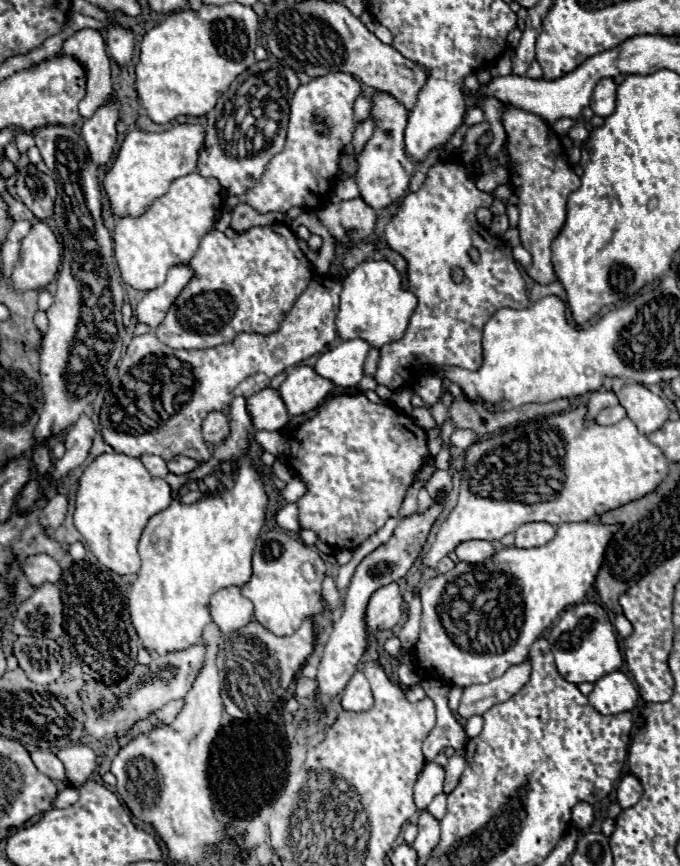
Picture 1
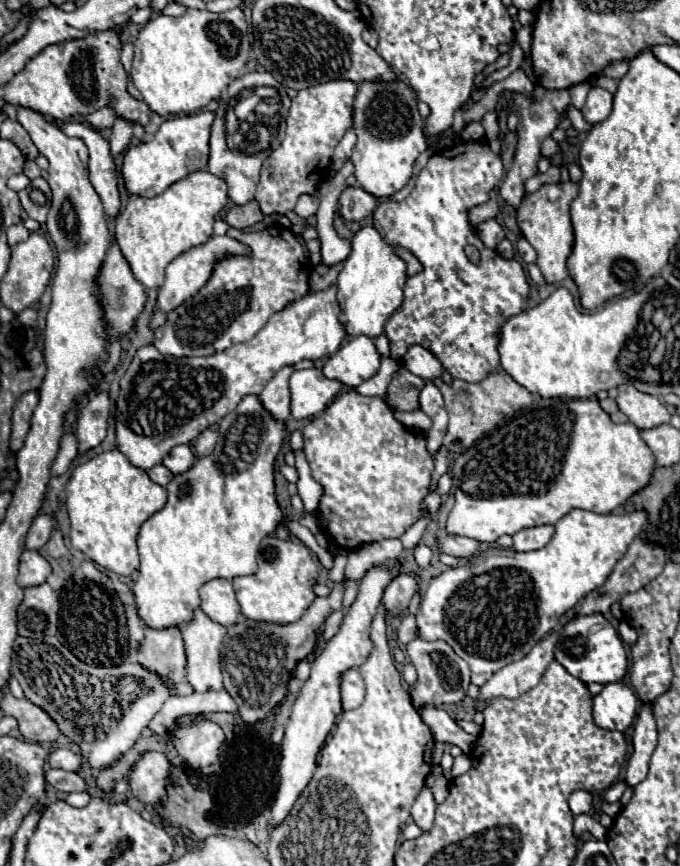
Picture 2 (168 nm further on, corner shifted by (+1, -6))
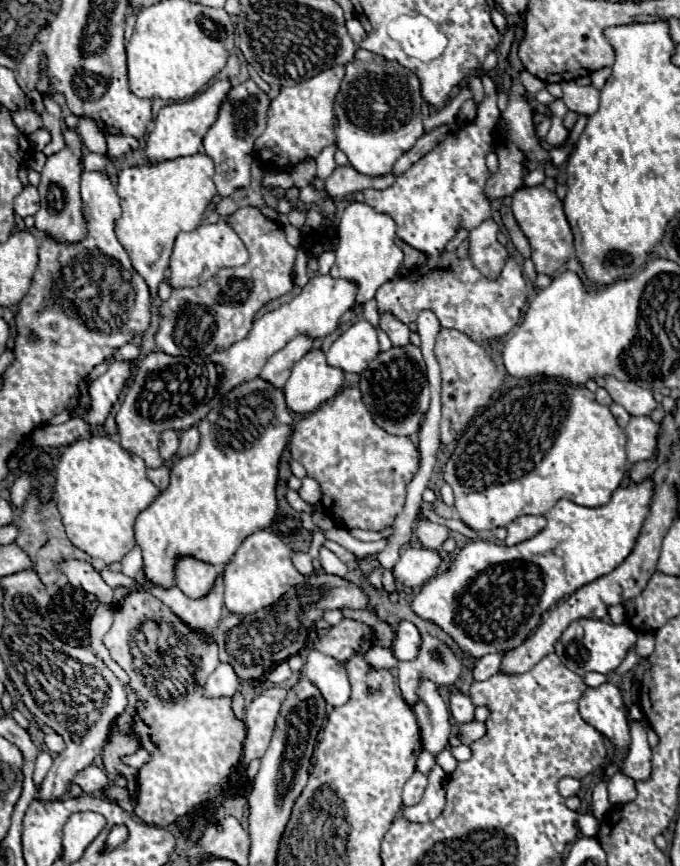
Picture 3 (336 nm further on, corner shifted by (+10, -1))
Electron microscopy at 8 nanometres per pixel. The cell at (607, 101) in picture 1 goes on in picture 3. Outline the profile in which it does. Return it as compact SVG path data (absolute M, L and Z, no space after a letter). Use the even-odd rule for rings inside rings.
M564 81L562 91L564 91L562 101L566 103L566 107L570 111L574 111L578 115L590 117L600 107L600 91L592 85L582 87L582 85L576 85L574 81Z

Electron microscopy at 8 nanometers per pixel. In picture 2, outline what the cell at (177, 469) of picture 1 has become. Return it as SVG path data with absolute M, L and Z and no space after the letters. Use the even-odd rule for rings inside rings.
M175 446L169 456L163 460L163 464L173 472L173 474L183 474L187 472L195 462L195 454L189 446Z

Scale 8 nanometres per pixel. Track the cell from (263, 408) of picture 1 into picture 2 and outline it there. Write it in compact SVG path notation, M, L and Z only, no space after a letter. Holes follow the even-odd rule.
M283 366L283 370L279 370L279 374L275 374L275 378L271 378L271 382L267 382L267 386L263 388L263 392L259 394L263 406L281 422L285 422L289 418L289 376L293 374L293 366Z

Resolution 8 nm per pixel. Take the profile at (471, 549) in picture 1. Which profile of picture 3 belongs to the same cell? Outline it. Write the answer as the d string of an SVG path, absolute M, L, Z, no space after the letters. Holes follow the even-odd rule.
M422 519L418 521L418 529L416 529L418 537L420 537L420 543L426 547L426 549L440 549L440 545L450 537L450 529L440 525L440 523L434 523L430 519Z

